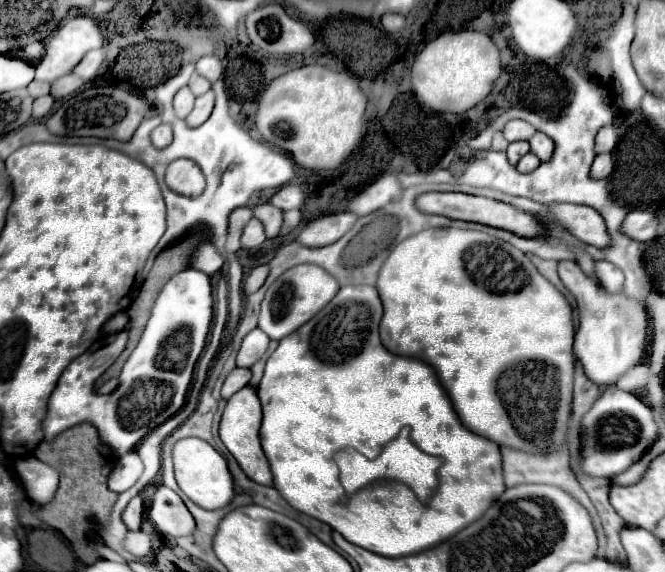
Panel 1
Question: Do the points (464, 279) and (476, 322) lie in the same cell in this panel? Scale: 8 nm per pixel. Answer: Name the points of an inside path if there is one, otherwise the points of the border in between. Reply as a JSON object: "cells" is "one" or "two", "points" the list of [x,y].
{"cells":"one","points":[[479,312]]}

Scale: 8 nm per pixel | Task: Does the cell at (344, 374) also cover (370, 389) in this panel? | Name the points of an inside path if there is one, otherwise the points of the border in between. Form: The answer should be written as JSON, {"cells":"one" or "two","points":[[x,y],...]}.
{"cells":"one","points":[[358,375]]}

